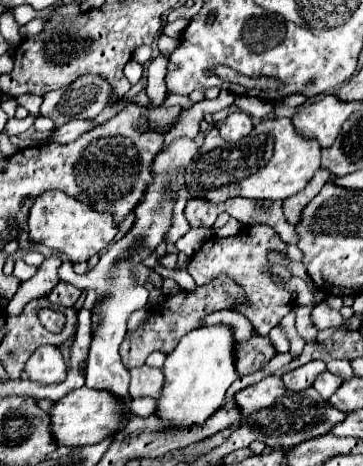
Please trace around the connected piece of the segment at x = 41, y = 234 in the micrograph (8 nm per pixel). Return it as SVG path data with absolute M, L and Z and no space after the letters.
M61 191L43 193L35 201L35 205L31 207L29 219L27 219L27 229L29 229L29 241L45 245L53 251L67 255L67 259L71 263L89 261L99 251L107 249L109 243L117 235L113 215L109 215L107 211L99 213L93 207L89 207L77 199L71 199L69 195L63 195Z

